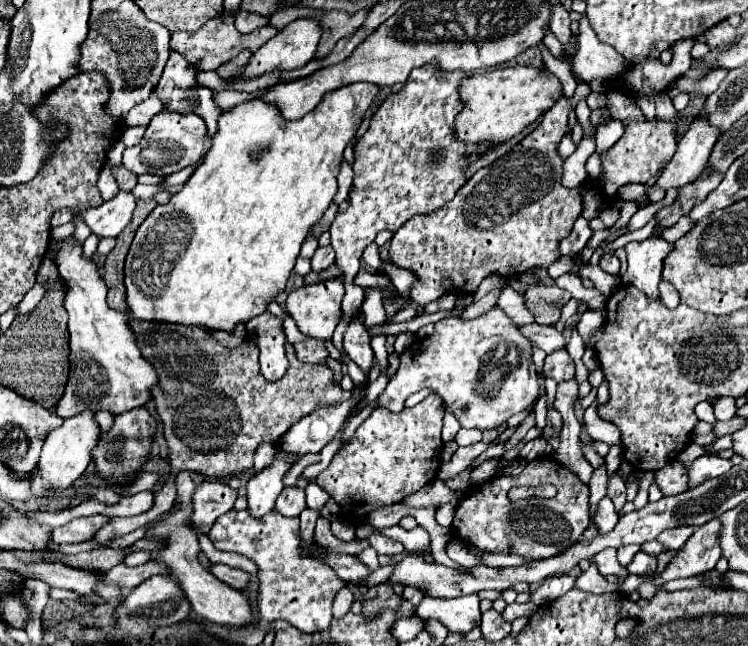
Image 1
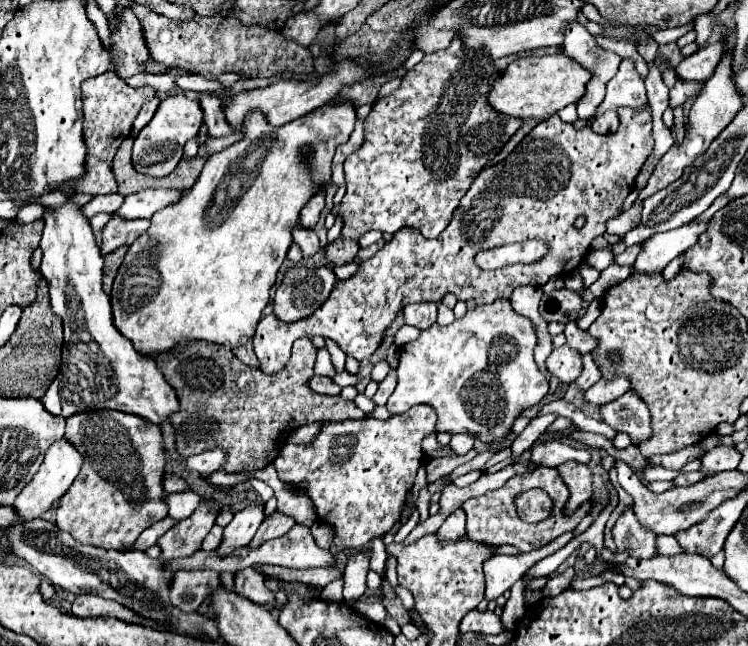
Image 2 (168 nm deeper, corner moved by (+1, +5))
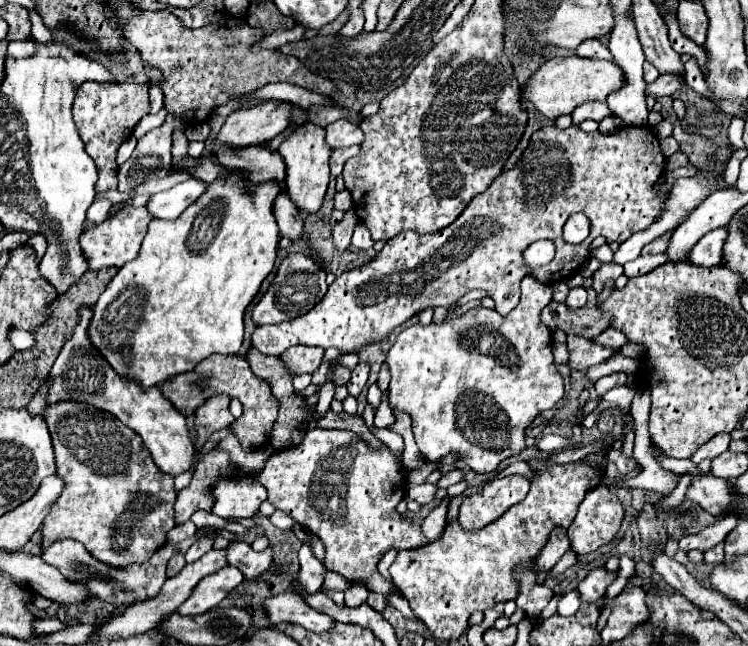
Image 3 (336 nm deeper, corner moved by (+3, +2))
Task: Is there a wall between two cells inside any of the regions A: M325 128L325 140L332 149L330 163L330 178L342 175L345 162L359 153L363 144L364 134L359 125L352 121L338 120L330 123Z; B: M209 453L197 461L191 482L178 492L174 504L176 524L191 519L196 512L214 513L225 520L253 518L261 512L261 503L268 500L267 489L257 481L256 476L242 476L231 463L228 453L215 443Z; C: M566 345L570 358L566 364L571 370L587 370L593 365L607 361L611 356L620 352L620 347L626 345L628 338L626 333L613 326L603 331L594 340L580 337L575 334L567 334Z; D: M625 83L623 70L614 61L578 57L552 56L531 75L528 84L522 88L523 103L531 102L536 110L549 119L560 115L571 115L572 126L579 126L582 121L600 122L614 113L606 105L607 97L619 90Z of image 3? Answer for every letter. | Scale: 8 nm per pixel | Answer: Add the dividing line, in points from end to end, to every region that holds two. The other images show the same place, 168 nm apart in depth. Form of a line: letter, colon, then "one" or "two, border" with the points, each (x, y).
A: two, border (359, 145), (354, 144), (332, 150)
B: two, border (240, 475), (235, 478), (222, 480), (214, 488), (212, 511)
C: two, border (593, 340), (606, 345), (619, 349)
D: two, border (605, 102), (587, 101), (581, 103), (569, 113)

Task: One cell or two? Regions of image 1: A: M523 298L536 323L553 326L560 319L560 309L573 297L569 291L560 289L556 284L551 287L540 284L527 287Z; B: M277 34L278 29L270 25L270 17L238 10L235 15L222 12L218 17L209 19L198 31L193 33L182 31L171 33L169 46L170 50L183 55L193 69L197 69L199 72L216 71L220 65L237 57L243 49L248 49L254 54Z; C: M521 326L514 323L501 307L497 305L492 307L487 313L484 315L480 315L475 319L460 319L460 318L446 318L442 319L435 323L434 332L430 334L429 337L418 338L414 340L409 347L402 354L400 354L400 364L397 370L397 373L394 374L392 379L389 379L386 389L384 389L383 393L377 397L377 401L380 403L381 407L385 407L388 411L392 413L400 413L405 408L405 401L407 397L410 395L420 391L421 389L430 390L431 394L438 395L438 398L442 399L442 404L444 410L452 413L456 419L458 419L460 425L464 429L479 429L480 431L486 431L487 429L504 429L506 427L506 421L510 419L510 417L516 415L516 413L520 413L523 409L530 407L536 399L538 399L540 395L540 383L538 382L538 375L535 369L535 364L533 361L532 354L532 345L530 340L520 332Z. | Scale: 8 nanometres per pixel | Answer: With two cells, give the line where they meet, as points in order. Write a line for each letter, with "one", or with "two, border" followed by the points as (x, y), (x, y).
A: one
B: two, border (235, 15), (234, 25), (242, 33), (269, 24)
C: one

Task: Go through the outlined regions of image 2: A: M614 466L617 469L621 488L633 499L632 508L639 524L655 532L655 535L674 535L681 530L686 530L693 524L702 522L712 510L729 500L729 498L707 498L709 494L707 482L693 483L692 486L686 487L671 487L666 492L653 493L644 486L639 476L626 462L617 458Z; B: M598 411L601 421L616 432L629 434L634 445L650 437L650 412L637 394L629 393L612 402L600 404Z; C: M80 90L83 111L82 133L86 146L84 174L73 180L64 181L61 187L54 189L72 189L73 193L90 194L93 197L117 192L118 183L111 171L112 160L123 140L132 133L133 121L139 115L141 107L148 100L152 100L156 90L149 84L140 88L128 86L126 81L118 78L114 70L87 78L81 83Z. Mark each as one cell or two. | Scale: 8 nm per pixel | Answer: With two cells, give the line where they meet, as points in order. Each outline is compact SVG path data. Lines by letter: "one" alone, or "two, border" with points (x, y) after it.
A: one
B: one
C: one

